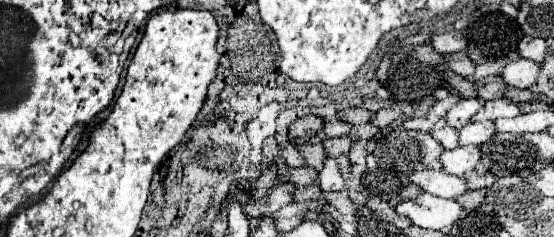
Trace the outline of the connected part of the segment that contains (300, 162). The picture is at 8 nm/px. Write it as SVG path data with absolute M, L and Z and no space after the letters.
M287 144L283 150L281 150L281 156L285 158L285 162L287 162L287 166L305 166L305 158L301 156L301 152L297 150L297 146L293 146L293 144Z

